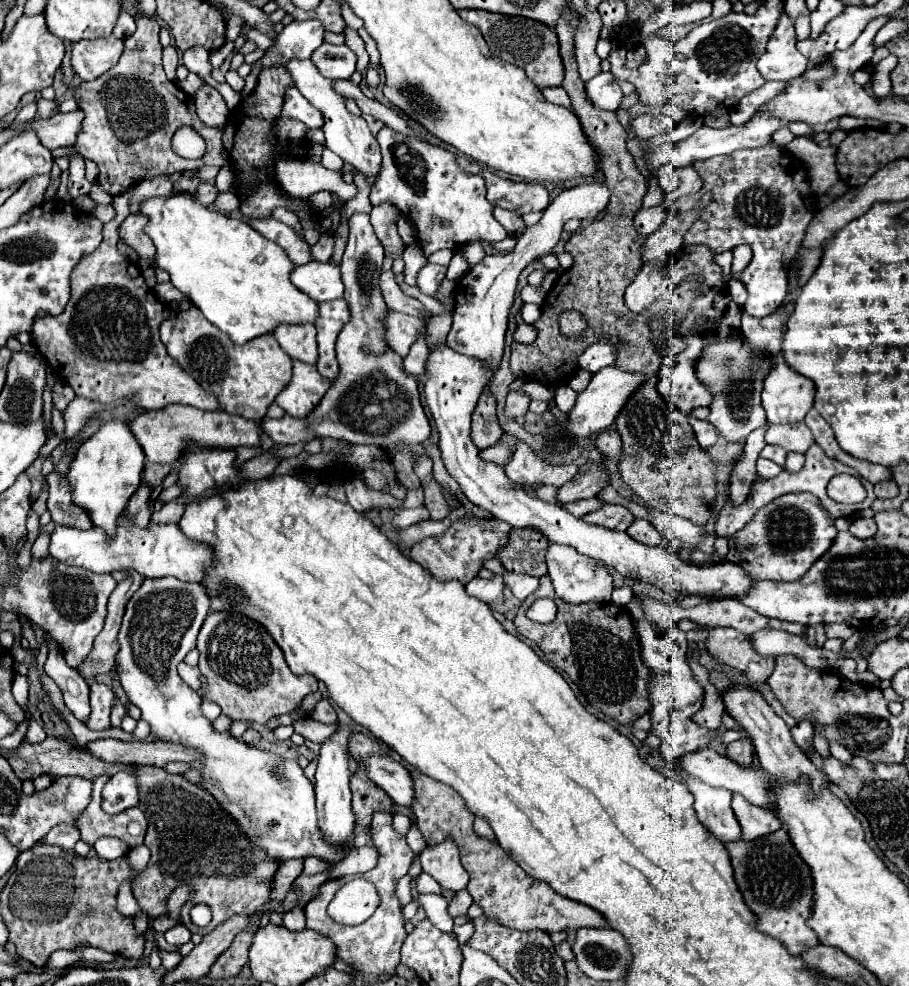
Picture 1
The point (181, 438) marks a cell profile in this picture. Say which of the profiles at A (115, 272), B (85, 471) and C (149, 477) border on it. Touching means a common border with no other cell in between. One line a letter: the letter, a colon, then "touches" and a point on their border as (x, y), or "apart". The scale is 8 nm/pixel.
A: touches (184, 404)
B: touches (136, 440)
C: touches (159, 463)

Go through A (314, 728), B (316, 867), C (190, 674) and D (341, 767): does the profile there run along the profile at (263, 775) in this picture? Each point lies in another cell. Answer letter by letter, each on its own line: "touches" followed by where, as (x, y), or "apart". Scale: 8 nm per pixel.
A: apart
B: touches (319, 859)
C: touches (182, 679)
D: touches (319, 826)

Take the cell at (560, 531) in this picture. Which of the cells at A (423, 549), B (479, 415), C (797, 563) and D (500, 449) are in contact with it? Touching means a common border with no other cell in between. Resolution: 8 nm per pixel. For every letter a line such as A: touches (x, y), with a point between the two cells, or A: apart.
A: touches (503, 521)
B: touches (470, 420)
C: touches (741, 567)
D: touches (489, 460)

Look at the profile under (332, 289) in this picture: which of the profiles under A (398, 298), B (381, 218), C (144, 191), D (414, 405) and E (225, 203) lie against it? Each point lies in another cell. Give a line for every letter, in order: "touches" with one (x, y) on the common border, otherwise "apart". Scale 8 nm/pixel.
A: apart
B: apart
C: touches (151, 198)
D: touches (341, 280)
E: touches (219, 211)

